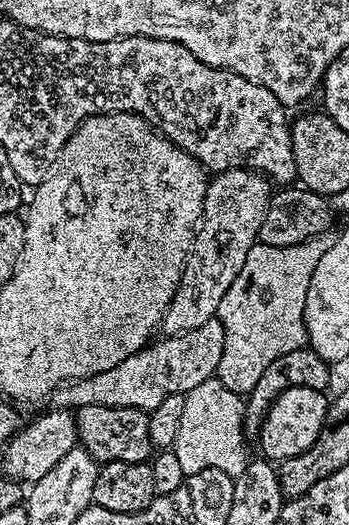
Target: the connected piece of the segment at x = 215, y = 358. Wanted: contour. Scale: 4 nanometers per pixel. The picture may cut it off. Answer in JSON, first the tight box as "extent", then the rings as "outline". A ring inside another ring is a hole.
{"extent":[51,319,224,411],"outline":[[[213,319],[202,323],[202,327],[194,327],[194,331],[168,335],[163,339],[165,341],[153,340],[134,355],[127,357],[122,363],[118,363],[118,367],[110,367],[110,371],[102,371],[93,377],[83,377],[81,381],[61,385],[55,393],[51,394],[51,404],[58,409],[81,405],[105,405],[119,409],[134,407],[151,411],[154,407],[158,407],[158,403],[162,403],[162,399],[166,399],[166,395],[186,394],[194,387],[198,387],[198,383],[206,383],[206,379],[216,376],[218,363],[222,363],[222,347],[224,346],[224,332],[220,320]]]}

